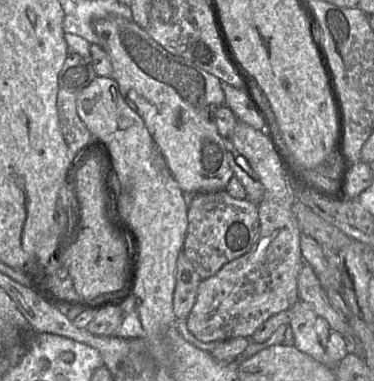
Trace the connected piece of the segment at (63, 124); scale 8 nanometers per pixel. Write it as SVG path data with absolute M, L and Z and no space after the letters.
M76 53L68 54L58 74L57 111L59 127L71 154L91 139L91 133L77 113L77 97L97 77L92 60L88 62Z

